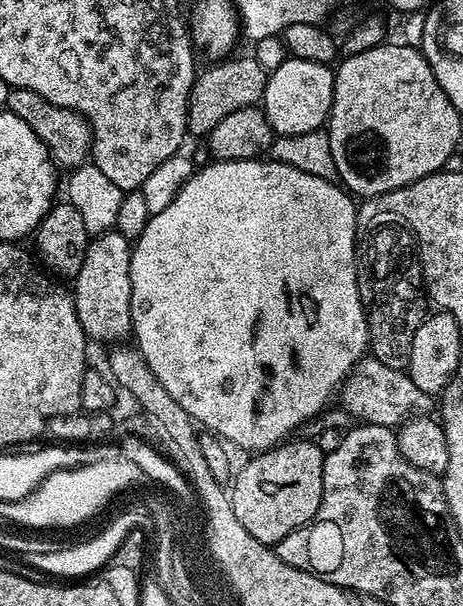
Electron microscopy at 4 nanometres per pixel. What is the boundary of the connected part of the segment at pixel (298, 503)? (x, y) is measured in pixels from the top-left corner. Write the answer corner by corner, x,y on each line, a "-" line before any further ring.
283,441
268,451
247,458
250,460
239,471
237,468
232,479
234,492
230,491
228,498
236,513
236,521
240,521
240,525
248,534
256,537
256,541
267,545
276,545
281,539
288,537
288,533
292,533
297,527
307,526
314,518
316,509
320,509
324,451
317,445
318,443
314,441

